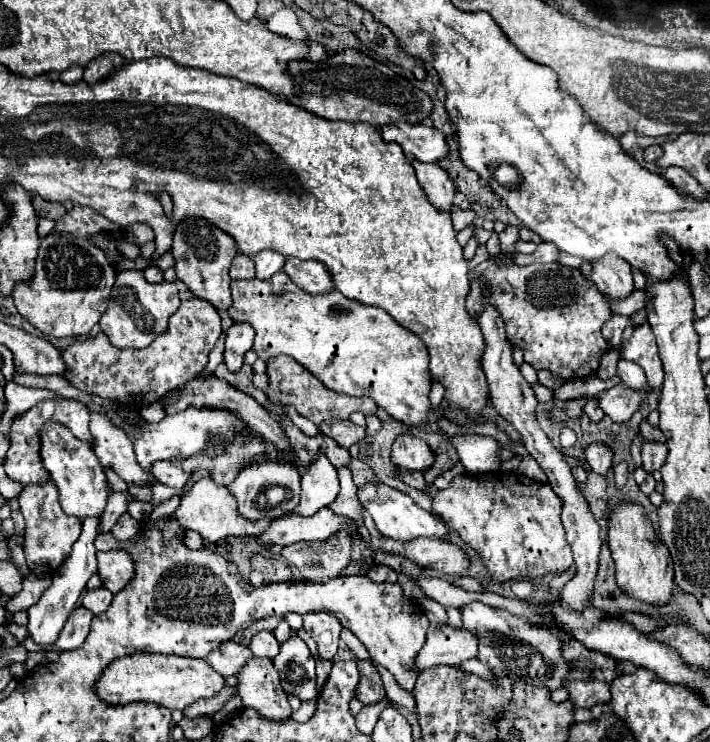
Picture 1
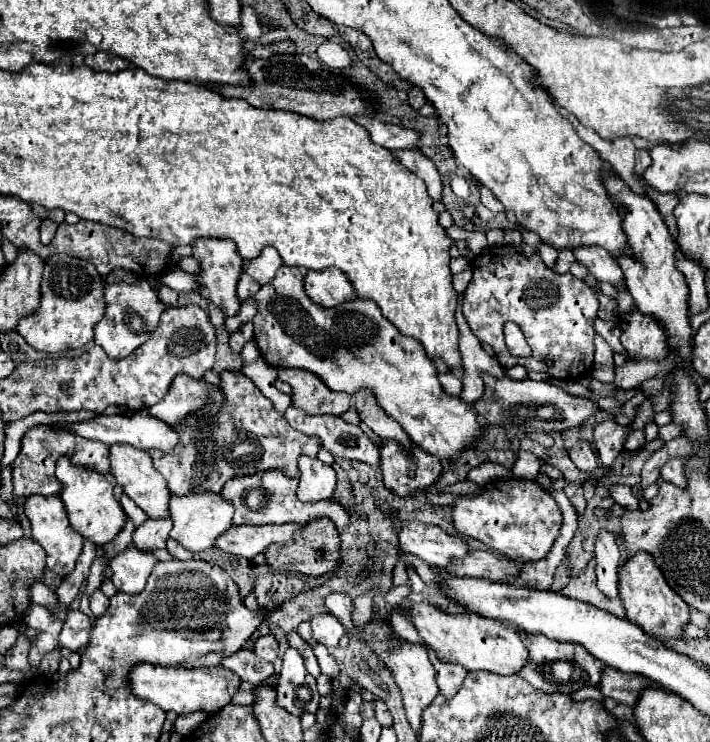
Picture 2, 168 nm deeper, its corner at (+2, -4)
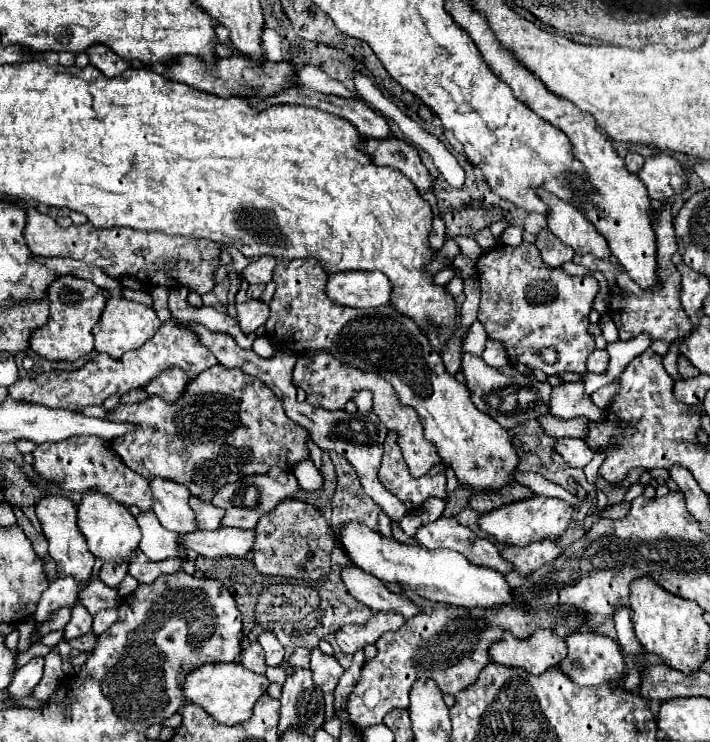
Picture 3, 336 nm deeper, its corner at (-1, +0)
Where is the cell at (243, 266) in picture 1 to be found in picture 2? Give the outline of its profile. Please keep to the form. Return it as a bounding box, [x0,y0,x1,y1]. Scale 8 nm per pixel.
[237,273,261,301]

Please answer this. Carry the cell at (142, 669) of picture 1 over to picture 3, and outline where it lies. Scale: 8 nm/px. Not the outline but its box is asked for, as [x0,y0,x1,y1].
[182,663,270,725]

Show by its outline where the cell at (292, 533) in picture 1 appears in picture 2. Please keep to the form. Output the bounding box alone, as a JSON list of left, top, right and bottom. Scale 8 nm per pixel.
[217,523,301,559]

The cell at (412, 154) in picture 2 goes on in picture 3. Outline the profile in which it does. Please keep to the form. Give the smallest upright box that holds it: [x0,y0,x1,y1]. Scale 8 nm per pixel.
[362,137,434,193]

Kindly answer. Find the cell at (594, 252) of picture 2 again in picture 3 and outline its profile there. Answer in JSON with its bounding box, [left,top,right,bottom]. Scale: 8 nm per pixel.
[540,191,608,259]

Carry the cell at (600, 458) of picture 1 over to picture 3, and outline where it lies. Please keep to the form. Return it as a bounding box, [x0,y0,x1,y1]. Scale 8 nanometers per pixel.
[556,437,594,469]

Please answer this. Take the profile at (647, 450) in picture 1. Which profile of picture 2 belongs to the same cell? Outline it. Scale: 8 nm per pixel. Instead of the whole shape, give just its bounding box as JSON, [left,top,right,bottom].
[661,457,687,489]

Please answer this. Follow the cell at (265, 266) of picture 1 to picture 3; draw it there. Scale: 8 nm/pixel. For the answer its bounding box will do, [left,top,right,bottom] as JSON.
[242,255,276,283]

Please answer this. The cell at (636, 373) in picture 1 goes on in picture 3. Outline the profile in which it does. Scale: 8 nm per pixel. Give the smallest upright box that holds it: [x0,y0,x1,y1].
[600,317,618,343]

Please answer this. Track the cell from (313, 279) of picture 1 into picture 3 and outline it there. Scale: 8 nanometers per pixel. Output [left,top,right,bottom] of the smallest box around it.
[326,273,390,307]

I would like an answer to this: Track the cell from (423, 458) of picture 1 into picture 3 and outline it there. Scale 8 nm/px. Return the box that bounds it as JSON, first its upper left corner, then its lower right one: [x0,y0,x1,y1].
[378,433,446,511]

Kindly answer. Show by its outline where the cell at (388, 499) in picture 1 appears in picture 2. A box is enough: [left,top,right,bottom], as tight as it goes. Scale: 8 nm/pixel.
[399,521,469,567]

